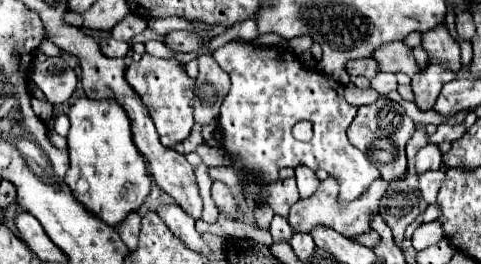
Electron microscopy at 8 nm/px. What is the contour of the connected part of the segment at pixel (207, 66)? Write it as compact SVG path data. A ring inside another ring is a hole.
M199 55L199 75L195 79L195 123L209 125L217 121L219 107L229 91L229 75L211 55Z

